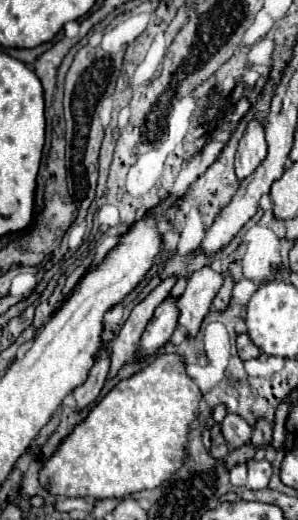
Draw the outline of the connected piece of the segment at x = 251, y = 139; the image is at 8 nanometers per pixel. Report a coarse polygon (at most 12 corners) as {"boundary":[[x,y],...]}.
{"boundary":[[251,122],[239,142],[235,174],[251,176],[267,156],[265,132]]}

